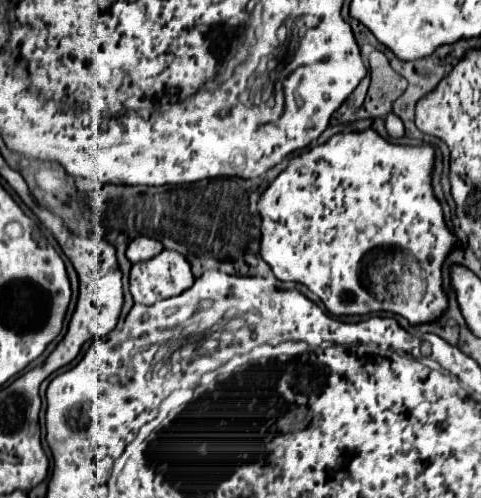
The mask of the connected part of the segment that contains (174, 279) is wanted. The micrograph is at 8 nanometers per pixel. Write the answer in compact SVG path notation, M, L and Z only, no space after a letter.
M161 250L147 262L135 262L129 274L129 292L137 304L151 306L181 294L193 284L189 262L173 250Z

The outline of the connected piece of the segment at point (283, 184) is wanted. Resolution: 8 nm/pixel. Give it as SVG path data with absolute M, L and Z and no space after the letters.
M373 128L363 132L341 132L331 136L325 144L315 146L301 156L293 158L291 164L267 186L263 196L259 198L259 230L261 230L261 244L259 256L265 260L279 282L299 282L307 286L315 296L321 298L325 308L333 316L365 316L371 312L393 312L409 320L411 326L429 324L431 320L439 320L443 312L447 312L447 294L443 290L443 274L441 268L451 254L453 248L459 248L461 242L453 236L443 220L443 210L439 200L433 194L431 186L431 172L433 172L433 158L435 152L431 146L405 146L405 144L391 144L383 140Z

